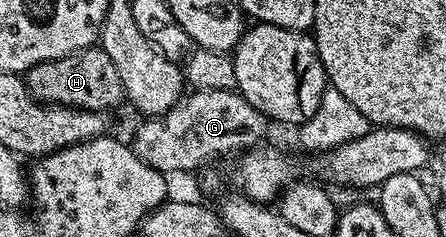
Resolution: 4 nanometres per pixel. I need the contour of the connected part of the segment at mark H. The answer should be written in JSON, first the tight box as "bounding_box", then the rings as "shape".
{"bounding_box":[23,45,125,113],"shape":[[[94,45],[72,55],[43,61],[24,72],[23,78],[25,87],[38,103],[58,103],[61,107],[109,113],[125,99],[125,90],[109,79],[109,71],[111,69],[101,69],[101,48]]]}

